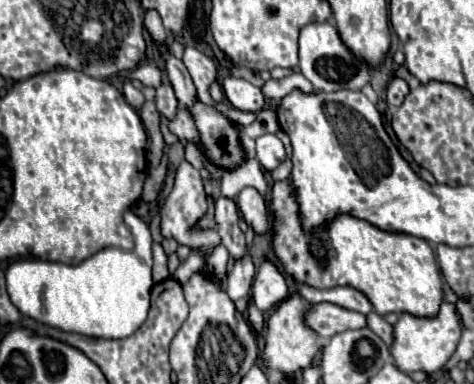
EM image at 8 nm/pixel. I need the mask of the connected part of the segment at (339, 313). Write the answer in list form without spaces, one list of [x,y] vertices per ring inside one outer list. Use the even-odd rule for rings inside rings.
[[[314,304],[306,314],[306,324],[318,332],[320,338],[332,338],[344,330],[366,328],[366,316],[354,310],[346,310],[334,304]]]

